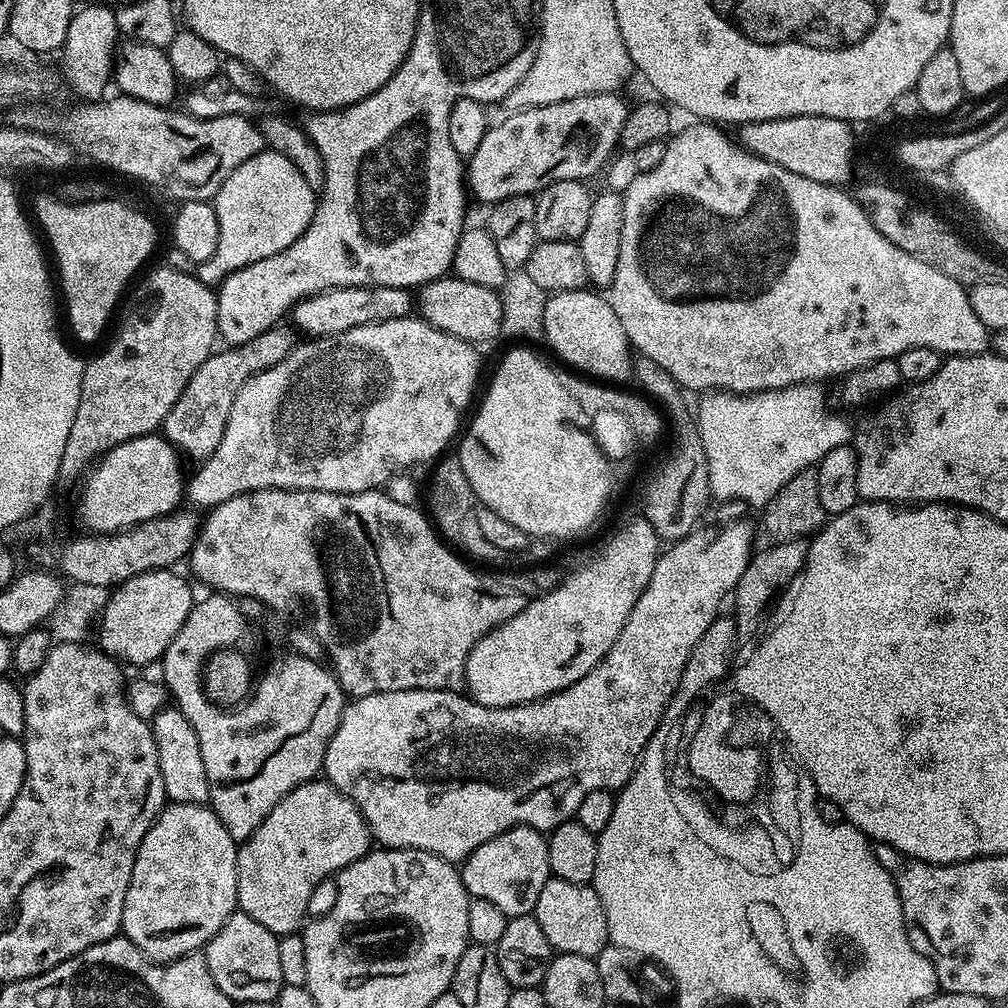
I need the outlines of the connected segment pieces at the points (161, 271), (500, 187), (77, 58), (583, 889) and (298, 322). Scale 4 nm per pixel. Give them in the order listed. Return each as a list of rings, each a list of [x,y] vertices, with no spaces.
[[[160,266],[160,268],[154,269],[140,285],[138,284],[131,289],[131,292],[133,291],[132,297],[130,297],[131,292],[127,297],[127,300],[129,299],[128,309],[124,312],[124,325],[121,326],[120,333],[116,336],[116,341],[105,352],[98,353],[92,361],[89,359],[85,363],[84,373],[82,374],[82,394],[78,398],[78,414],[74,414],[74,422],[70,425],[70,435],[66,438],[66,450],[62,450],[62,462],[60,463],[59,475],[61,481],[76,479],[76,481],[79,481],[87,473],[88,469],[114,446],[118,446],[122,442],[130,442],[139,436],[153,435],[163,425],[166,414],[170,414],[174,402],[178,402],[182,390],[186,390],[186,382],[190,382],[194,370],[198,370],[198,366],[202,366],[202,362],[206,362],[206,358],[212,355],[214,349],[217,347],[216,292],[209,285],[203,284],[200,281],[199,275],[179,273],[177,270],[167,266]]]
[[[603,92],[597,96],[583,96],[582,98],[570,98],[566,102],[554,102],[550,106],[538,106],[537,108],[527,108],[524,112],[514,112],[505,115],[501,124],[493,123],[489,127],[486,138],[482,138],[482,143],[478,145],[478,150],[474,150],[474,154],[467,157],[466,160],[466,188],[469,193],[472,192],[481,200],[485,206],[491,206],[502,202],[506,198],[514,198],[515,196],[532,196],[538,194],[548,184],[553,184],[556,180],[583,180],[587,181],[588,176],[592,176],[608,159],[612,156],[612,151],[617,151],[620,135],[622,134],[622,126],[628,117],[629,101],[623,100],[623,95],[613,94],[611,92]]]
[[[88,6],[77,9],[70,22],[70,30],[66,30],[66,38],[60,64],[64,67],[63,79],[84,100],[99,99],[107,84],[109,87],[114,67],[115,49],[120,35],[115,11],[110,7]]]
[[[549,878],[546,886],[542,886],[542,894],[538,894],[534,915],[538,926],[542,926],[542,934],[546,934],[557,953],[595,958],[610,943],[602,902],[596,889],[587,884]]]
[[[342,286],[341,288],[327,288],[324,292],[316,292],[313,296],[307,296],[305,300],[299,300],[292,307],[290,320],[293,325],[305,337],[319,338],[321,336],[333,336],[342,334],[346,330],[354,330],[358,326],[370,326],[378,322],[390,322],[394,318],[411,316],[414,312],[414,296],[409,289],[395,288],[394,286]]]

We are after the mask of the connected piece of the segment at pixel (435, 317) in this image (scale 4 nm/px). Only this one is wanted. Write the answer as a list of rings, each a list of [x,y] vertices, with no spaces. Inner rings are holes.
[[[449,274],[441,276],[439,280],[431,280],[419,289],[418,312],[430,326],[446,334],[454,334],[454,338],[477,342],[476,340],[488,340],[501,331],[503,304],[497,289],[478,286],[475,282],[466,282]]]

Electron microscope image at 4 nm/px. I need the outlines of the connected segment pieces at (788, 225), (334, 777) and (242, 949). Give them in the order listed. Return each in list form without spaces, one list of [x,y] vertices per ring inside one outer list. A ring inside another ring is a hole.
[[[692,122],[689,128],[682,129],[680,133],[677,131],[667,141],[666,154],[662,154],[662,162],[658,162],[658,166],[654,166],[654,170],[636,172],[633,175],[633,180],[628,184],[628,189],[623,189],[622,242],[618,246],[618,270],[614,270],[614,282],[610,289],[610,299],[614,306],[614,314],[618,314],[618,322],[622,322],[622,330],[626,330],[629,344],[640,356],[658,362],[658,366],[662,366],[662,370],[666,370],[666,374],[670,374],[670,378],[674,378],[680,383],[681,389],[689,390],[688,388],[693,388],[694,391],[700,392],[699,394],[707,393],[709,390],[719,390],[721,392],[735,392],[737,396],[752,396],[756,392],[778,390],[791,384],[825,382],[824,380],[830,379],[831,376],[843,378],[849,372],[857,372],[859,368],[868,368],[879,360],[891,360],[911,348],[929,348],[930,350],[938,350],[941,354],[951,354],[953,356],[979,356],[989,351],[990,329],[984,325],[982,318],[978,318],[978,314],[974,314],[974,306],[970,306],[968,288],[965,285],[960,284],[954,278],[950,278],[942,270],[934,270],[934,266],[926,266],[926,262],[918,262],[918,258],[914,258],[914,254],[906,254],[906,250],[898,250],[898,246],[894,246],[894,242],[890,242],[890,238],[882,238],[882,234],[878,234],[874,222],[870,222],[870,218],[862,210],[859,202],[856,201],[855,195],[848,193],[847,196],[843,187],[814,182],[814,178],[802,178],[802,174],[794,174],[794,170],[786,170],[758,154],[747,152],[746,149],[740,147],[733,137],[731,140],[723,130],[725,131],[723,127],[712,122]]]
[[[745,519],[733,524],[721,524],[715,529],[717,532],[697,530],[665,547],[656,557],[654,574],[650,574],[650,582],[646,590],[642,590],[638,602],[634,602],[634,610],[630,610],[630,618],[626,618],[614,646],[610,646],[602,662],[598,662],[598,666],[594,666],[594,670],[590,670],[586,678],[578,678],[578,682],[554,694],[544,696],[540,700],[532,700],[529,704],[515,704],[509,708],[487,708],[460,692],[425,688],[390,690],[382,694],[349,699],[338,722],[338,730],[334,730],[326,746],[323,775],[329,784],[333,784],[337,790],[355,802],[358,810],[364,815],[365,822],[368,823],[368,829],[372,832],[375,843],[385,848],[417,848],[423,852],[433,852],[443,860],[463,862],[471,852],[478,850],[478,846],[482,846],[482,842],[490,842],[490,838],[498,838],[498,834],[502,834],[507,828],[516,828],[520,824],[525,824],[528,828],[536,828],[539,832],[547,834],[553,828],[562,826],[562,822],[575,817],[578,806],[582,806],[582,798],[586,798],[586,794],[594,790],[607,792],[619,790],[634,774],[640,755],[644,753],[644,747],[656,733],[656,727],[664,719],[665,710],[676,697],[680,679],[694,646],[698,646],[702,634],[706,634],[706,630],[715,622],[716,617],[721,615],[720,603],[727,596],[729,599],[730,594],[735,593],[737,582],[752,560],[754,547],[752,548],[752,528],[749,524]]]
[[[239,910],[210,938],[203,949],[206,966],[218,982],[218,990],[226,994],[233,1002],[241,1005],[246,1002],[273,1002],[278,993],[284,989],[282,965],[278,958],[278,938],[262,922],[254,922],[250,914]]]

